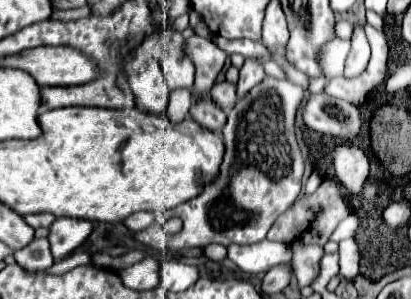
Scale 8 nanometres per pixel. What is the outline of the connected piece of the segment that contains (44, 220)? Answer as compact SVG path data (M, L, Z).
M28 214L24 216L24 220L32 226L32 228L40 228L40 226L50 226L54 222L54 216L52 214Z

